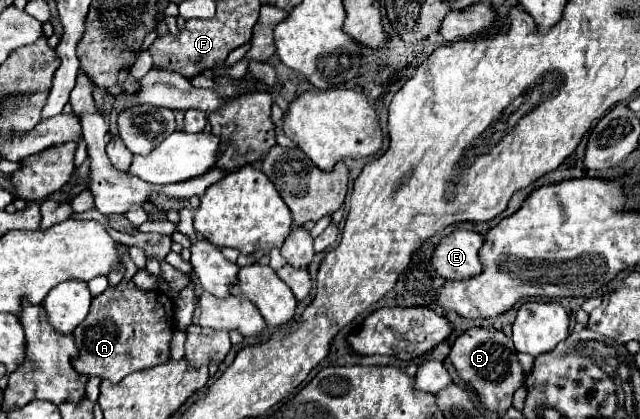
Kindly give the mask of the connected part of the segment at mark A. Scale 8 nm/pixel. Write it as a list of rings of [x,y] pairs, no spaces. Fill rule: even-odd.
[[[122,280],[120,284],[108,286],[100,296],[96,296],[92,300],[92,308],[90,308],[88,316],[84,318],[84,322],[80,322],[80,326],[76,326],[74,338],[78,342],[78,358],[72,360],[72,366],[80,374],[100,376],[100,378],[106,378],[106,380],[116,384],[124,376],[128,376],[136,370],[152,368],[160,362],[166,362],[170,358],[172,332],[174,332],[174,304],[172,304],[172,298],[162,290],[144,292],[144,290],[138,290],[132,280],[128,280],[128,282]]]

